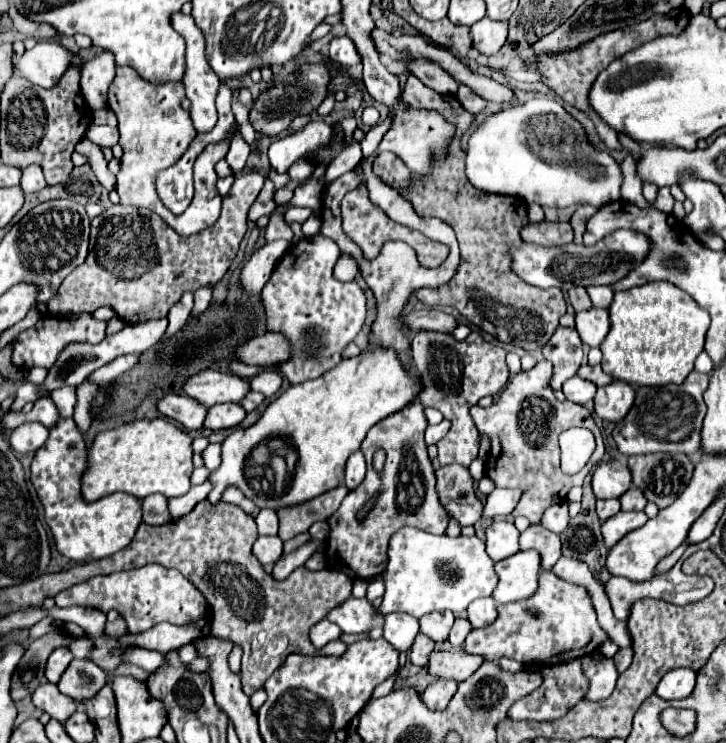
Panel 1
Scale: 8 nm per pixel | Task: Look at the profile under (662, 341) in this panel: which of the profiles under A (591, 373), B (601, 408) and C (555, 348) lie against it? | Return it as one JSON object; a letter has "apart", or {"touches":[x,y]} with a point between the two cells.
{"A":{"touches":[605,372]},"B":{"touches":[625,382]},"C":{"touches":[579,336]}}

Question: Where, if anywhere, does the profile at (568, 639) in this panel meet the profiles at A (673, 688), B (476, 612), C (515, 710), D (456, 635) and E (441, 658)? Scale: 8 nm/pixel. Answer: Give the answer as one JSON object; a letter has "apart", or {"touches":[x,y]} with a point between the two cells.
{"A":"apart","B":{"touches":[491,622]},"C":{"touches":[552,665]},"D":{"touches":[466,637]},"E":{"touches":[474,653]}}

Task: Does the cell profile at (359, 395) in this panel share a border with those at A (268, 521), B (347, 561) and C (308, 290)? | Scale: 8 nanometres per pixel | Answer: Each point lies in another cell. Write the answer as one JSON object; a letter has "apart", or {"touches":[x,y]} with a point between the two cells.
{"A":{"touches":[268,508]},"B":{"touches":[386,417]},"C":{"touches":[319,376]}}

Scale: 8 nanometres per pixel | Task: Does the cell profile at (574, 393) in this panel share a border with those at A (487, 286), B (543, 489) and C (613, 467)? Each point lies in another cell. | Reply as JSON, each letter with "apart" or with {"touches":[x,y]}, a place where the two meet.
{"A":"apart","B":{"touches":[575,402]},"C":"apart"}

